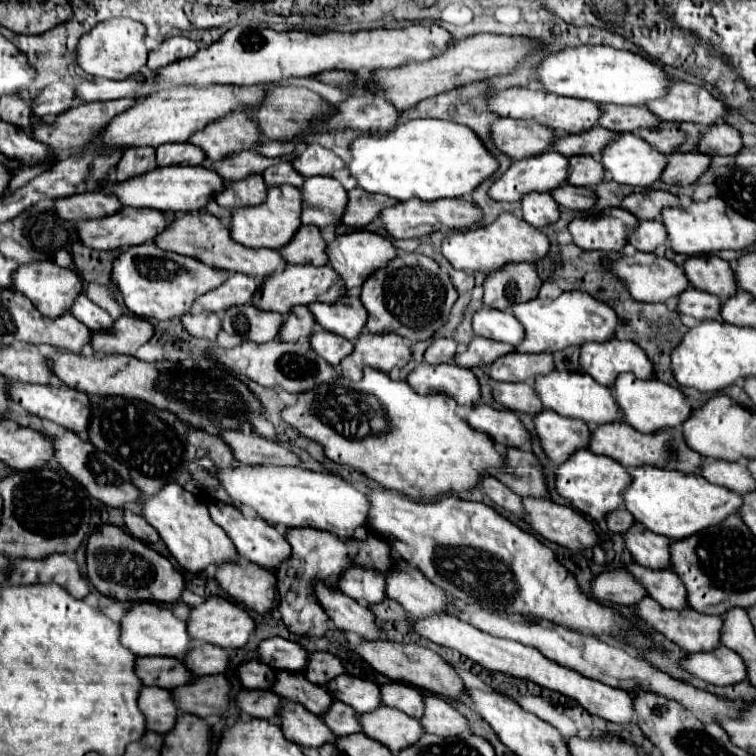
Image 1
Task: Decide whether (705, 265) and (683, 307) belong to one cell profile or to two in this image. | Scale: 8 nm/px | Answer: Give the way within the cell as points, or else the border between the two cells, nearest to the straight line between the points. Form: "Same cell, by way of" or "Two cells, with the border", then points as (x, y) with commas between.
Two cells, with the border (690, 286), (693, 286), (695, 289), (700, 289), (701, 291), (711, 293), (711, 295), (716, 295), (717, 297), (720, 297), (720, 300), (722, 300)

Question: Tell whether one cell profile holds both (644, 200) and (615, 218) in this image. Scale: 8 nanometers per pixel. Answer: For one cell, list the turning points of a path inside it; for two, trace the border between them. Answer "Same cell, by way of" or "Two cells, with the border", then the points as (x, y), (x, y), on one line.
Two cells, with the border (620, 206), (623, 209), (629, 211), (629, 213), (635, 215), (635, 217), (637, 217), (637, 219), (639, 219), (640, 222)

